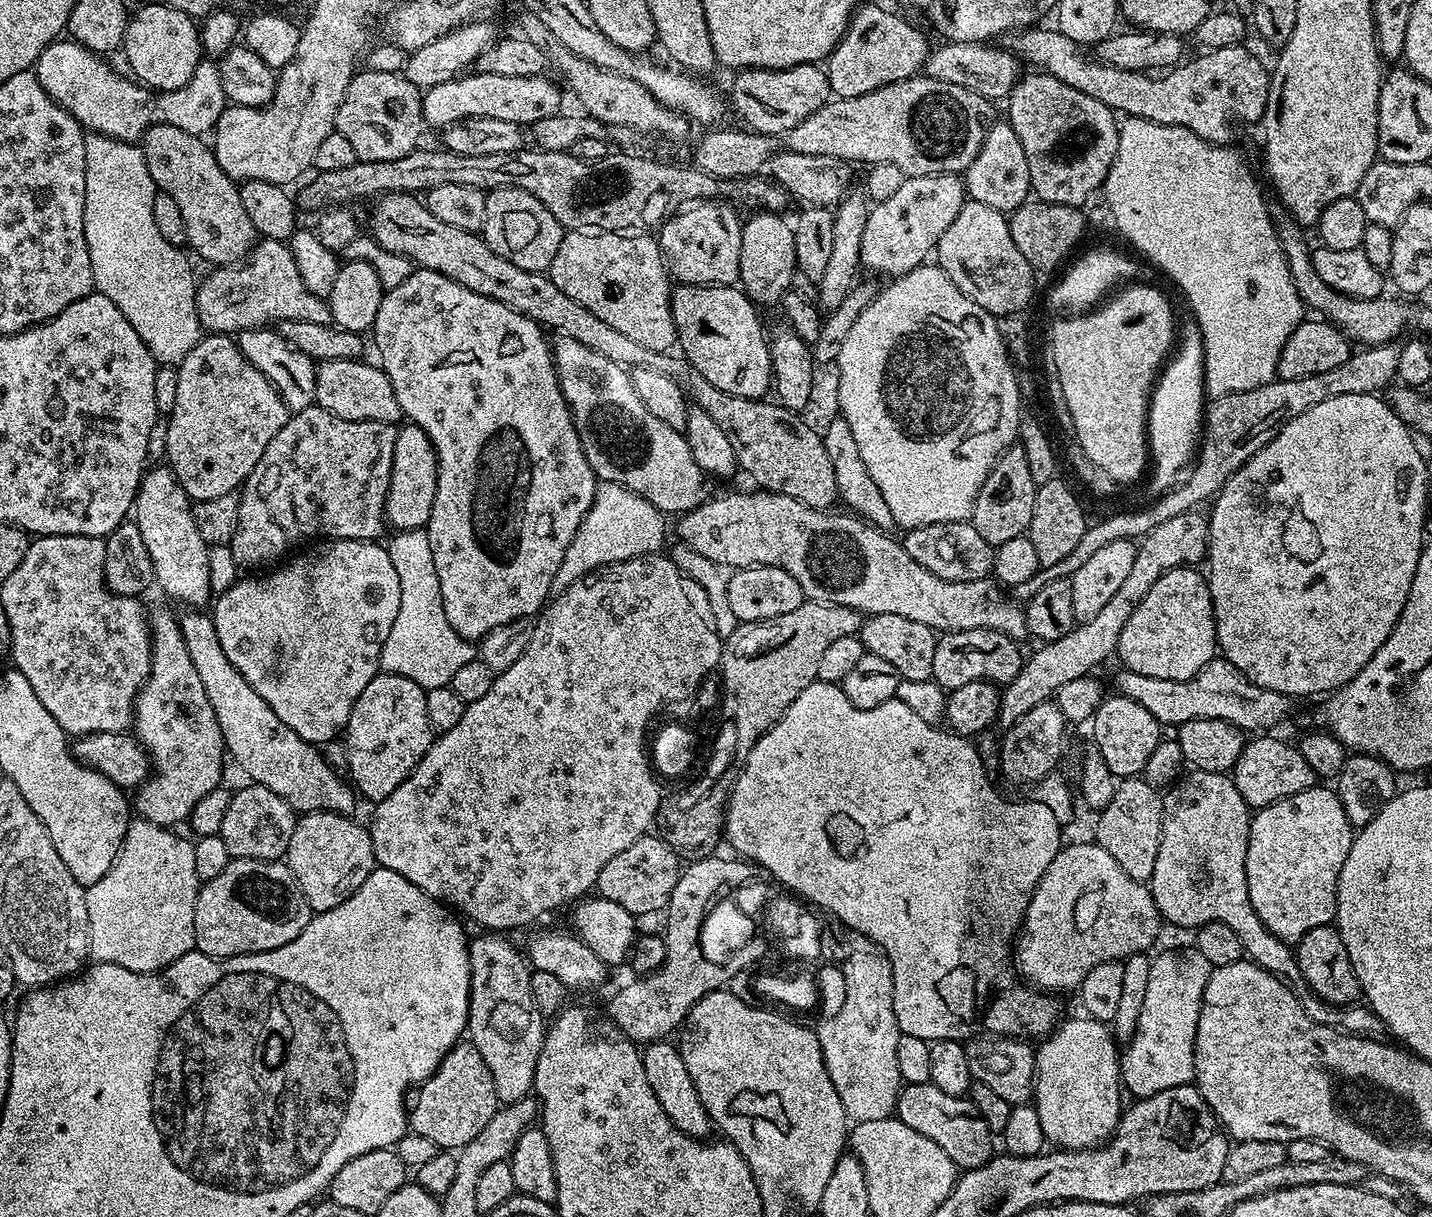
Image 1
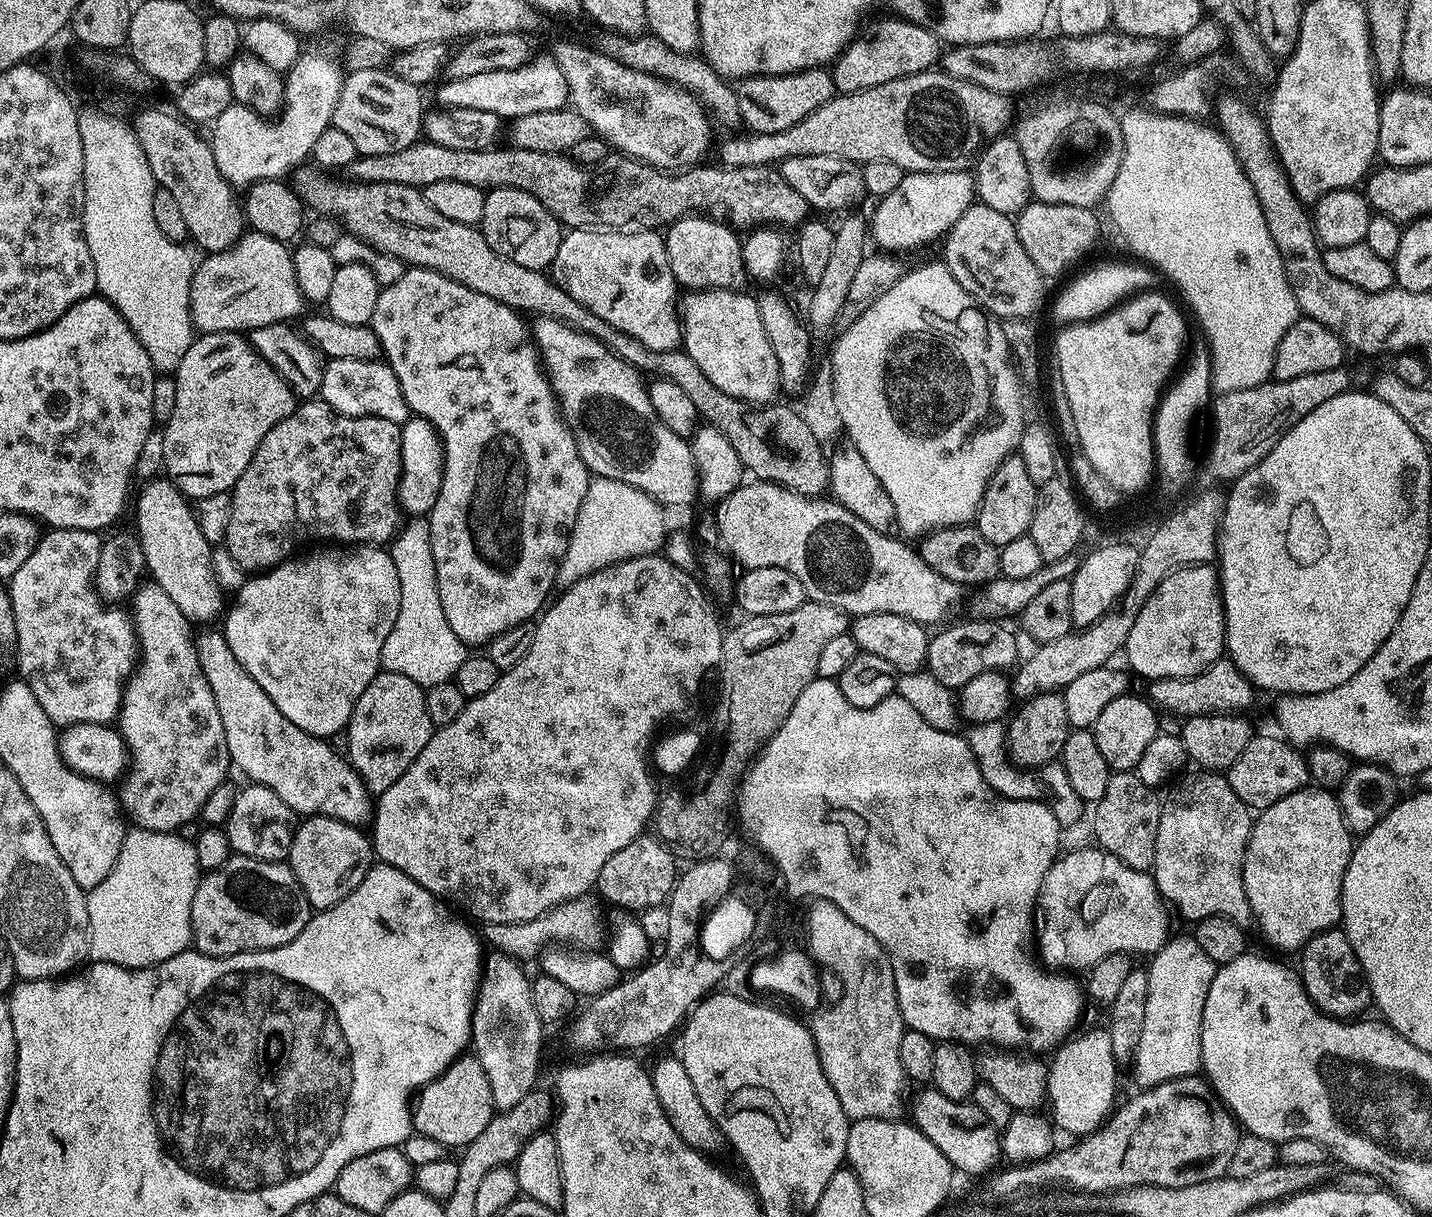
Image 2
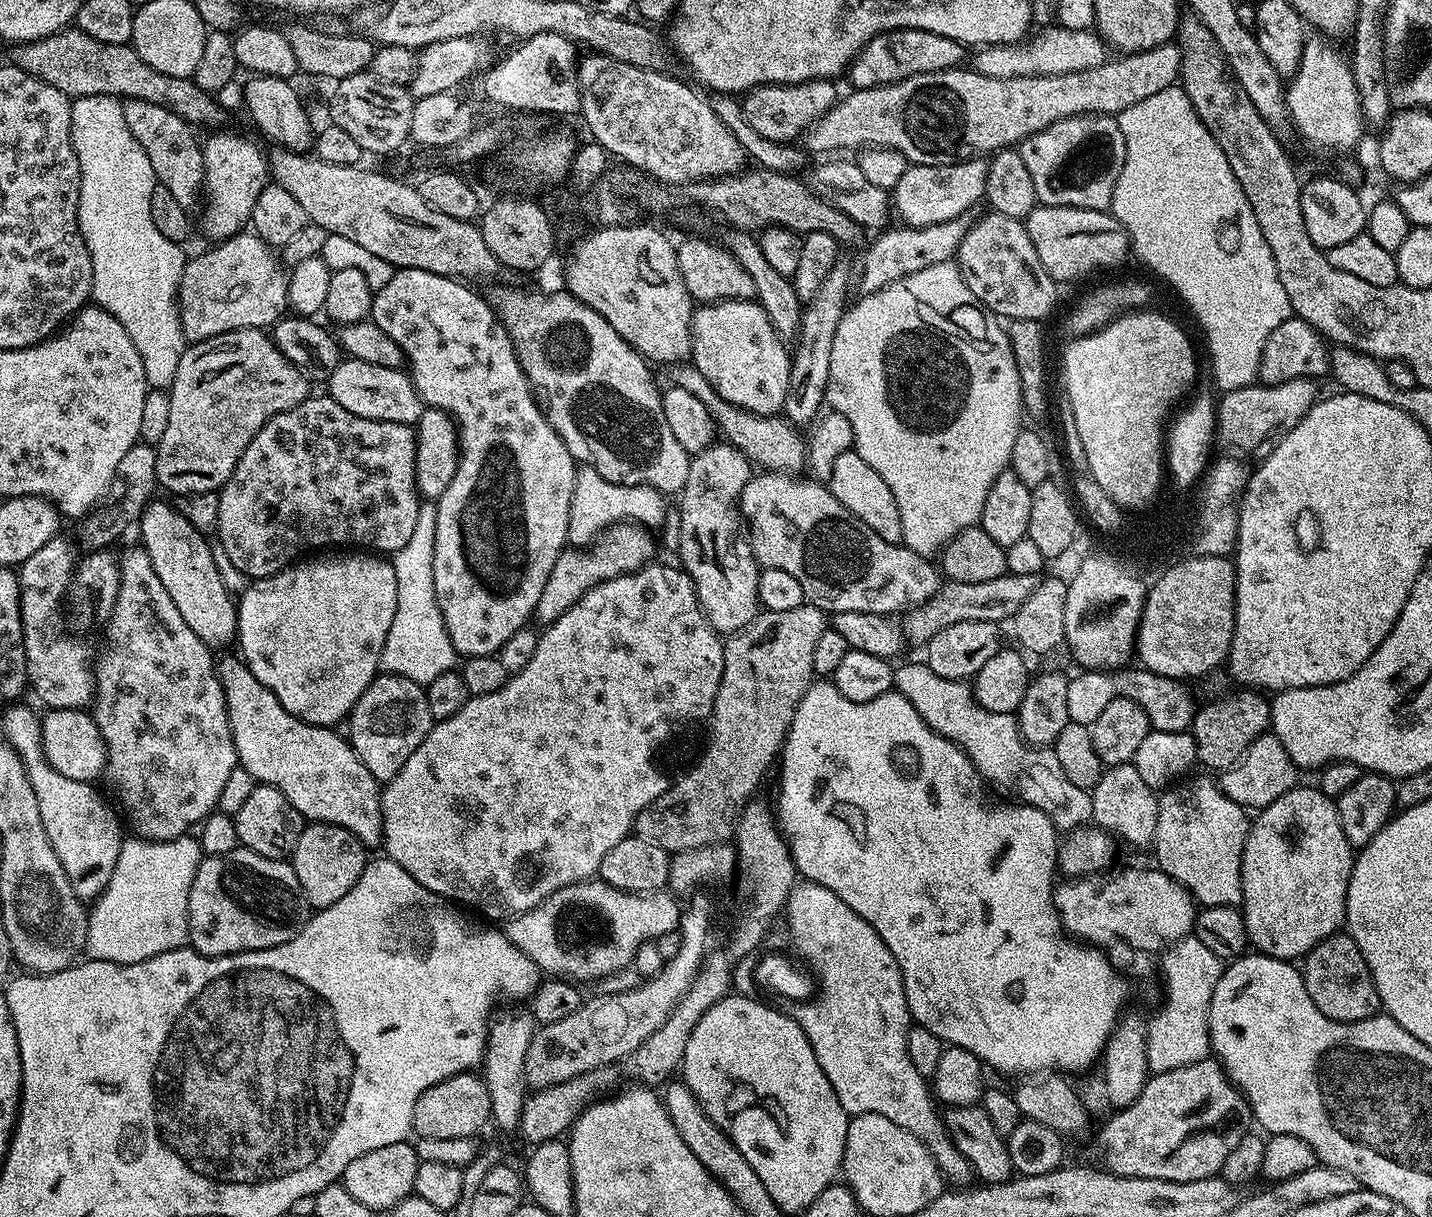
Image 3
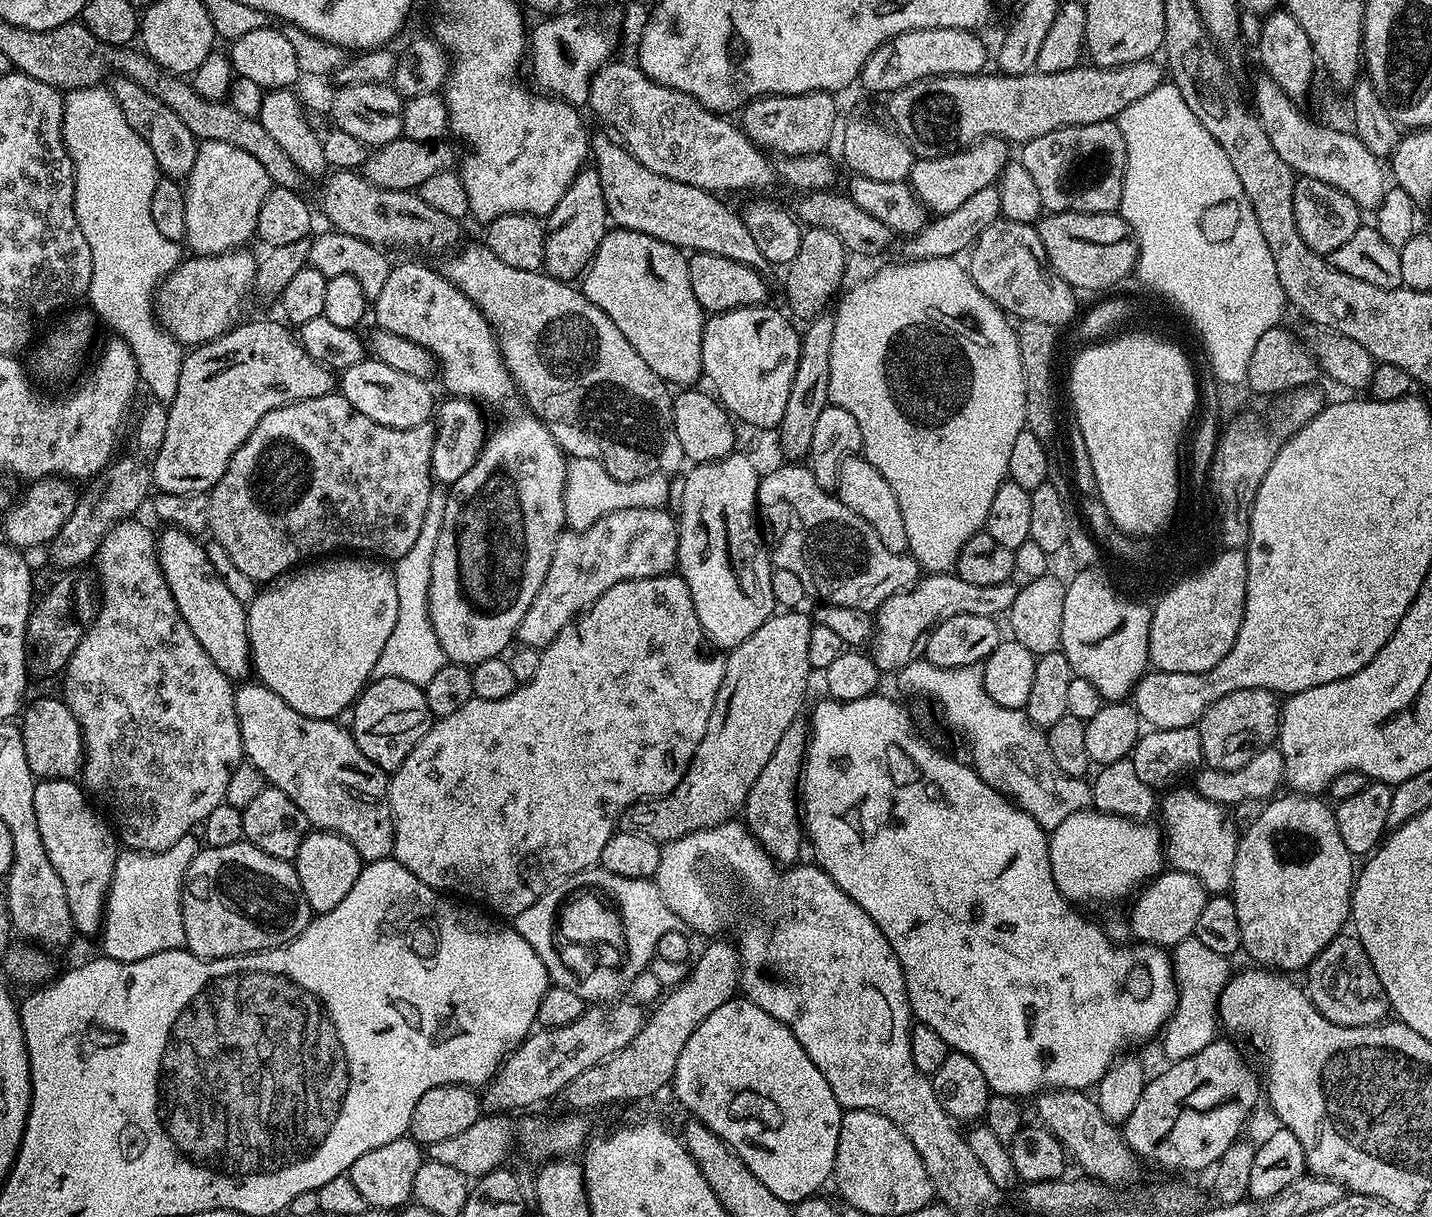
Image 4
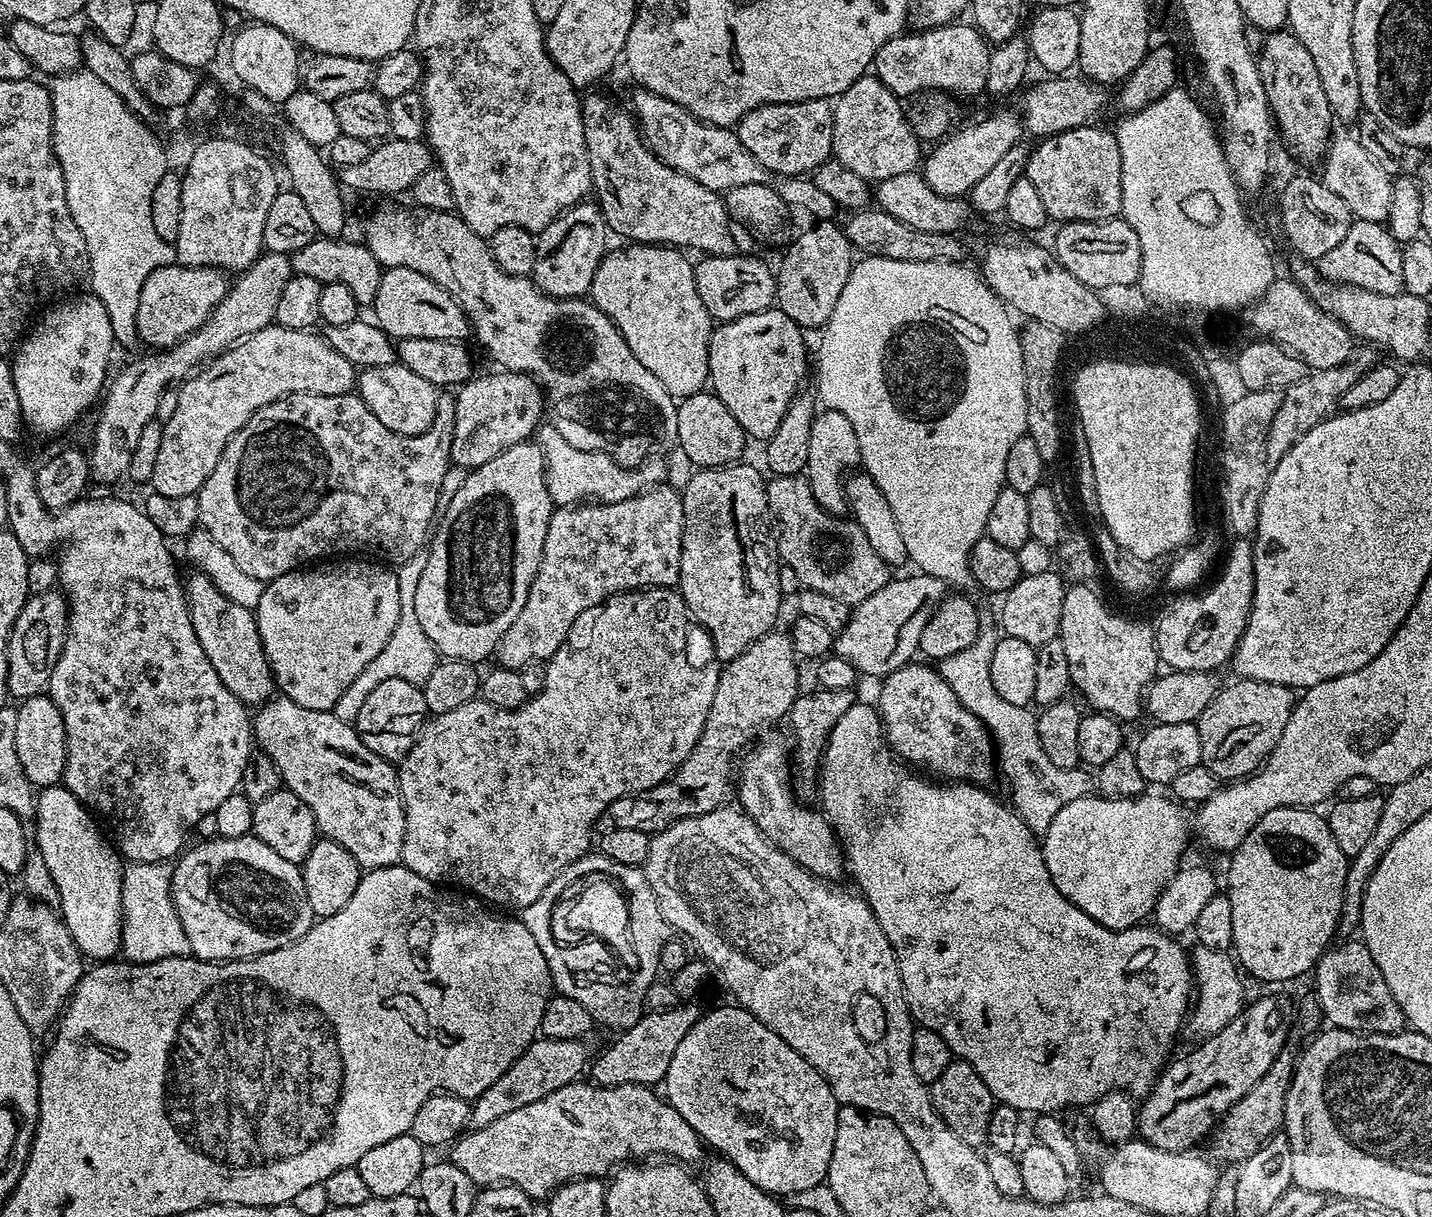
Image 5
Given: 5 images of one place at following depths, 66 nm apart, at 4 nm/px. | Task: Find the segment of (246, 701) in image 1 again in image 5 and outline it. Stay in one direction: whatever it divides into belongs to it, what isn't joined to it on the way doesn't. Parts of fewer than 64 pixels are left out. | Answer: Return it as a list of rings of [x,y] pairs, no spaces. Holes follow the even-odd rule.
[[[280,694],[255,709],[252,735],[255,747],[278,766],[281,785],[298,794],[298,798],[310,806],[323,839],[338,842],[338,846],[348,851],[362,870],[388,868],[391,864],[401,863],[406,818],[400,797],[400,777],[393,761],[374,754],[349,721],[338,718],[332,711],[306,710],[306,706],[298,706]]]

